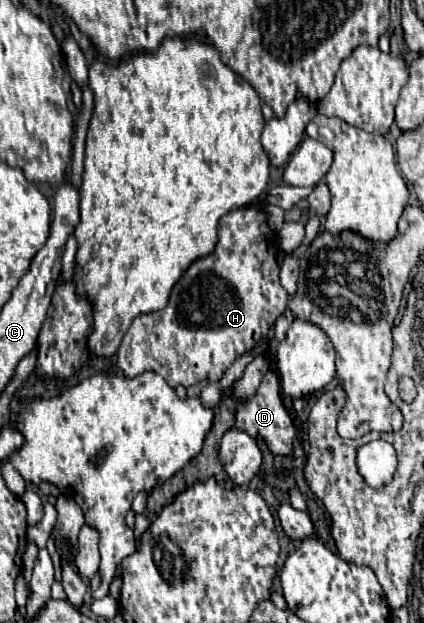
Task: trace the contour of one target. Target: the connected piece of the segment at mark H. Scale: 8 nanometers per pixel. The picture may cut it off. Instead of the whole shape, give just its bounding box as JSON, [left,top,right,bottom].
[117,206,289,388]

